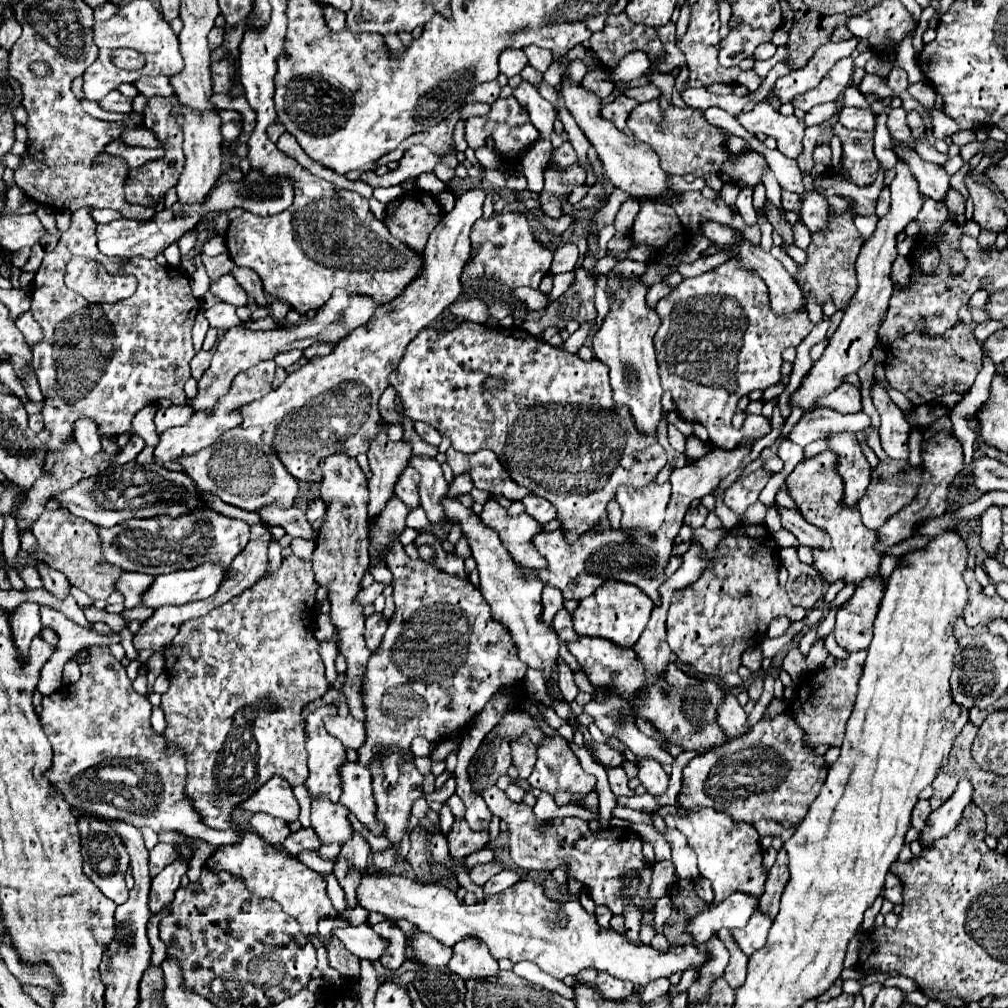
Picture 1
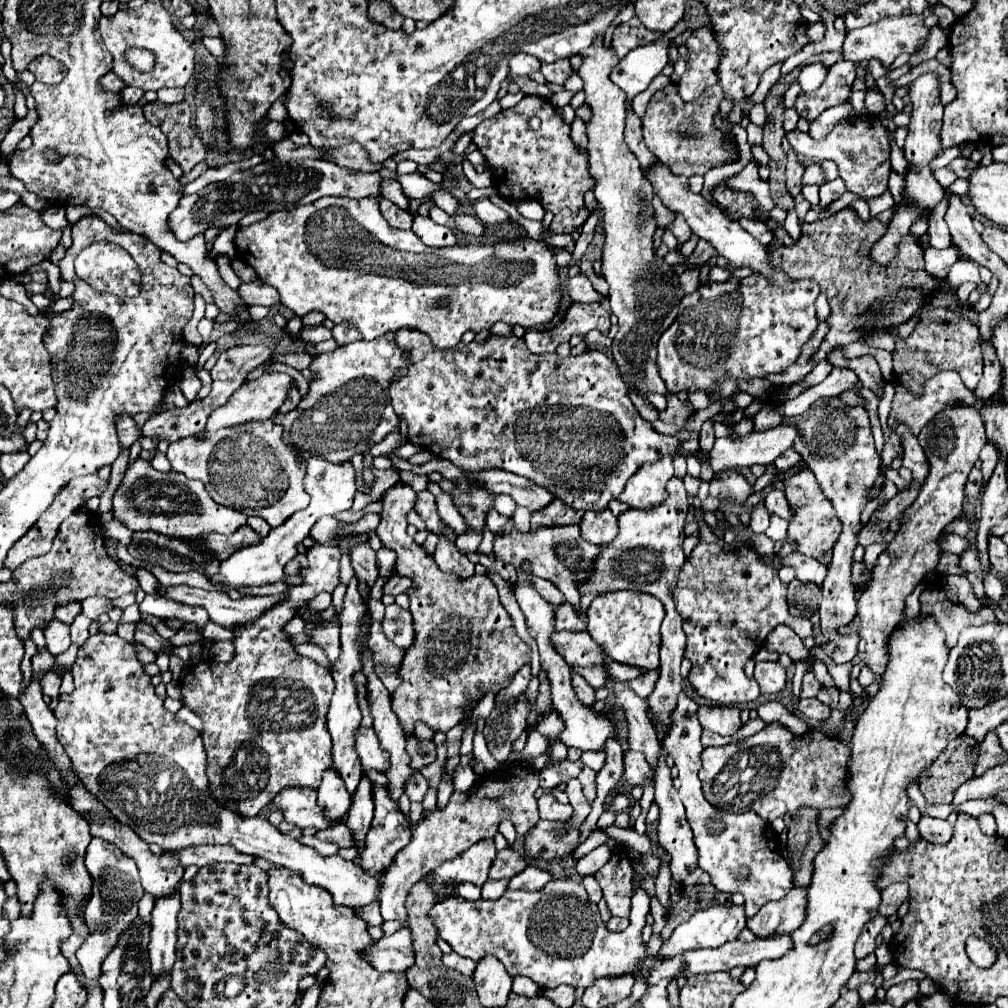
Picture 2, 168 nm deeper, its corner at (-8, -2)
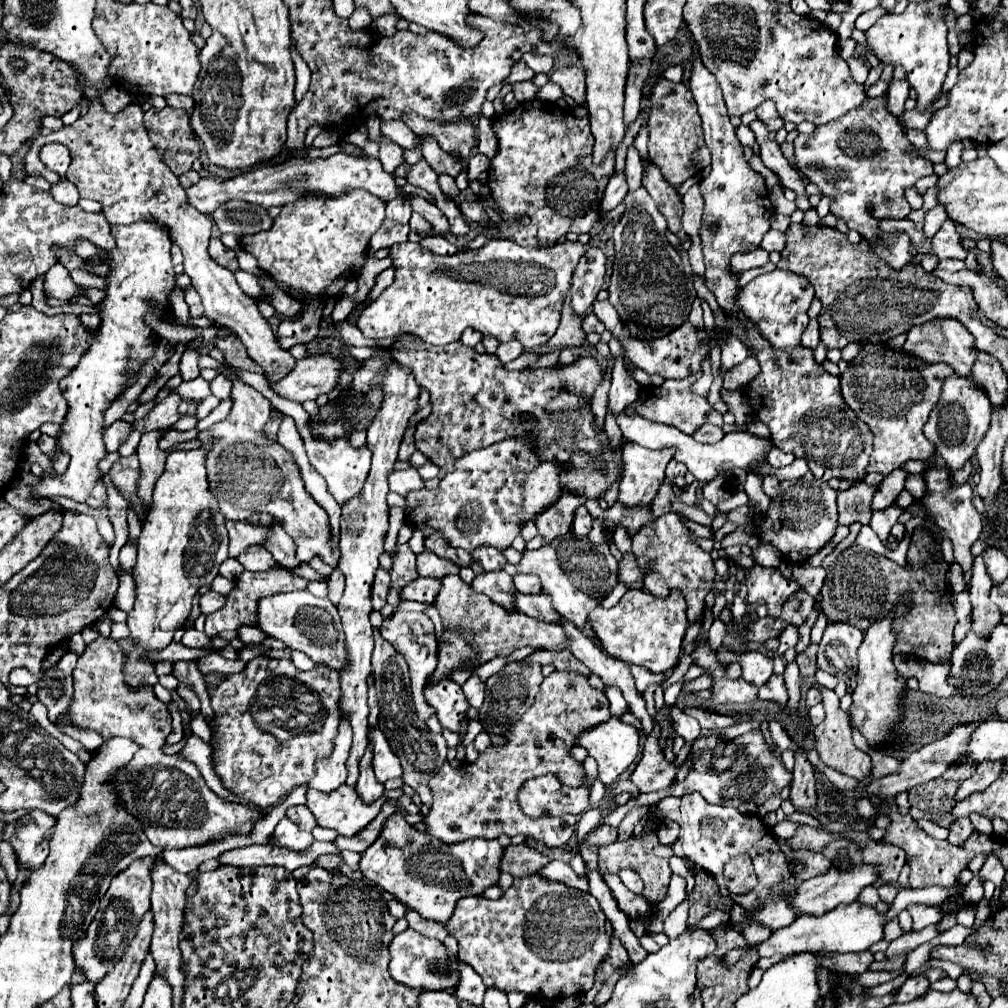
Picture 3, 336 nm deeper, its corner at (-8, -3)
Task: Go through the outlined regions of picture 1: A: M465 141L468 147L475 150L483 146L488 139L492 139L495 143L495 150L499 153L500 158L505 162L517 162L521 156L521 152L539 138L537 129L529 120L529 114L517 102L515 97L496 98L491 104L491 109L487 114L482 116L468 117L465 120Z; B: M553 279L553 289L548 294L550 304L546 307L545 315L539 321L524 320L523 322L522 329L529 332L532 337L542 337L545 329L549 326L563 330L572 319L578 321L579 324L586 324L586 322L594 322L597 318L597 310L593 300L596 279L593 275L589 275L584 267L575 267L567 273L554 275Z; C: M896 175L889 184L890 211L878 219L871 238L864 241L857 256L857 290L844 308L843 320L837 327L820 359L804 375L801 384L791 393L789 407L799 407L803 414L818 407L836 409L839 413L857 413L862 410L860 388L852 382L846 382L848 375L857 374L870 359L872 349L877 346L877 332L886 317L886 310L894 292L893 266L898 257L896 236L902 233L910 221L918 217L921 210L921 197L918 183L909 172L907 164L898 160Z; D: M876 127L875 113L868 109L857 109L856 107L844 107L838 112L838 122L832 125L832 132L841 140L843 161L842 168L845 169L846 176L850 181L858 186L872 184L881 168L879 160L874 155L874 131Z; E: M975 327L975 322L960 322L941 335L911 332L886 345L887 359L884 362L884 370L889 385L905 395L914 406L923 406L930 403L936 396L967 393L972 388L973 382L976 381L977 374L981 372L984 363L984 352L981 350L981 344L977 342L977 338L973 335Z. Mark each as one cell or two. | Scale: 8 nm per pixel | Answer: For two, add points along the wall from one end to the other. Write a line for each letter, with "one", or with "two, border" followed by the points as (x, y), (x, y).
A: one
B: two, border (572, 271), (573, 279), (570, 284), (550, 302)
C: two, border (846, 382), (843, 382), (825, 395), (817, 403), (818, 406)
D: two, border (837, 122), (840, 122), (847, 128), (873, 132)
E: one

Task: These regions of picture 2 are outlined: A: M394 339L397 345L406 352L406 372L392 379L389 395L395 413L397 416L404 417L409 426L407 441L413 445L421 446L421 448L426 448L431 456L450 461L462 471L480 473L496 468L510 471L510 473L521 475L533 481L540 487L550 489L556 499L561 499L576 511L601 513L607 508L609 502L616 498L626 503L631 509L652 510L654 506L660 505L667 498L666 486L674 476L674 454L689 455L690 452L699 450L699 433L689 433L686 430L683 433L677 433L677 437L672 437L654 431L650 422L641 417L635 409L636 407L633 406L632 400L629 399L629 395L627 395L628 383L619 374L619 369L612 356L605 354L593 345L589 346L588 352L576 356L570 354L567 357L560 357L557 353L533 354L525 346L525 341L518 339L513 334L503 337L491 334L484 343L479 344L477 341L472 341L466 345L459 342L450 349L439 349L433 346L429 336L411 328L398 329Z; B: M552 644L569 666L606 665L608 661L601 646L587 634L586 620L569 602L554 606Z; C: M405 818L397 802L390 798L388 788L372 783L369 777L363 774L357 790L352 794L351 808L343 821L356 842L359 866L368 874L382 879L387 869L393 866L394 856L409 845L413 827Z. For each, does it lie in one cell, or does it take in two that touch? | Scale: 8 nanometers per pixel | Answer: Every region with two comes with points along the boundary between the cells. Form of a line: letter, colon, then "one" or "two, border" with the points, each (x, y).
A: two, border (672, 456), (664, 454), (653, 461), (645, 462), (627, 480), (618, 497)
B: two, border (554, 631), (564, 629), (585, 631)
C: two, border (374, 784), (372, 795), (374, 805), (373, 816), (366, 832), (364, 845), (359, 852)

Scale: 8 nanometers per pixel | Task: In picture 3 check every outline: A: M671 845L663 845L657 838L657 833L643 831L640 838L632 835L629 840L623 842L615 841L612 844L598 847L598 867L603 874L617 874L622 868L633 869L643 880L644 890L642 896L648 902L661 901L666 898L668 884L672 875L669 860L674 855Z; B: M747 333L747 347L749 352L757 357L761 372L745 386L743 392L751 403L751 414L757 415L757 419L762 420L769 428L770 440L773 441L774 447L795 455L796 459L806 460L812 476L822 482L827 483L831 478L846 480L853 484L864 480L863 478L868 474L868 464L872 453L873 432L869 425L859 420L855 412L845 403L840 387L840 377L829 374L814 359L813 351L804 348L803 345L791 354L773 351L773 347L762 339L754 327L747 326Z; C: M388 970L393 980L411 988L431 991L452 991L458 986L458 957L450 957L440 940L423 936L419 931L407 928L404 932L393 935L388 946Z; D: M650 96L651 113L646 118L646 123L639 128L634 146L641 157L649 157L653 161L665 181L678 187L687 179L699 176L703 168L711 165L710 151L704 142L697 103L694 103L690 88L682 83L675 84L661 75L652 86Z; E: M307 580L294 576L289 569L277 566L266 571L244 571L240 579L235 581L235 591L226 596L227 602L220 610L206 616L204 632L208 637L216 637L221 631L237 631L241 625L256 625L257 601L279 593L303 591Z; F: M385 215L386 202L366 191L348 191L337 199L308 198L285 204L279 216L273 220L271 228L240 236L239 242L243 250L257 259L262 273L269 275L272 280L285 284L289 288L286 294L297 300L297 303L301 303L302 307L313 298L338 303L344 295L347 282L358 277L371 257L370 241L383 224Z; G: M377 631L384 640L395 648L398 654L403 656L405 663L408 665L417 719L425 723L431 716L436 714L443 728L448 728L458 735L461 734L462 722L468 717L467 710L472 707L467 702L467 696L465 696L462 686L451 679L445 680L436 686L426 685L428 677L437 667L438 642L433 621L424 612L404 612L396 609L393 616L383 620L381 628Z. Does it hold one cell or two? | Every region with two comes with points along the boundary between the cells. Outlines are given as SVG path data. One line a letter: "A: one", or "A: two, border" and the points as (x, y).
A: one
B: one
C: one
D: two, border (646, 123), (647, 140), (648, 156)
E: one
F: one
G: two, border (426, 685), (422, 690), (423, 695), (436, 713)

